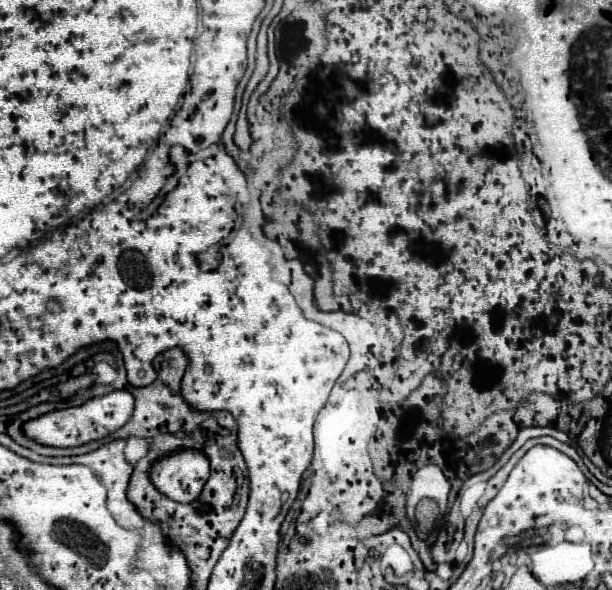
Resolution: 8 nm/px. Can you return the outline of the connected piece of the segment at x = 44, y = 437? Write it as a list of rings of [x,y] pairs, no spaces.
[[[112,391],[110,395],[94,397],[80,407],[68,407],[68,409],[46,413],[38,419],[28,421],[22,429],[26,437],[38,441],[40,445],[78,447],[78,445],[84,445],[84,443],[90,443],[90,441],[96,441],[114,433],[130,419],[132,411],[134,411],[134,397],[130,395],[130,391]]]

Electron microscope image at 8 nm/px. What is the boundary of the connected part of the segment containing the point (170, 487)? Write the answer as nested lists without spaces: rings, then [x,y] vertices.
[[[184,451],[184,453],[176,453],[176,457],[166,457],[164,461],[156,461],[156,465],[152,465],[152,483],[164,493],[168,495],[170,499],[178,501],[178,503],[192,503],[204,483],[208,481],[208,475],[210,475],[210,465],[208,465],[208,459],[204,457],[204,453],[192,453],[192,451]]]

